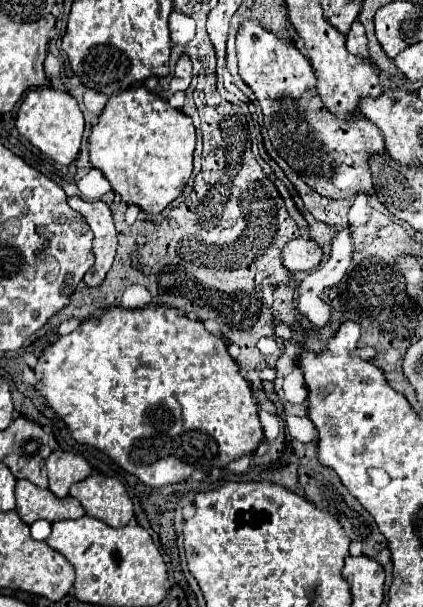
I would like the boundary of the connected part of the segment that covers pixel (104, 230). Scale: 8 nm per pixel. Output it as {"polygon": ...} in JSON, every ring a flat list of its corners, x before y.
{"polygon":[[70,197,68,203,74,211,78,211,86,219,86,223,94,233,92,247,96,263,86,271,84,283,88,287,98,287,104,281,106,273,110,271,116,255,116,229,112,223,110,209,104,201,84,201,80,197]]}

